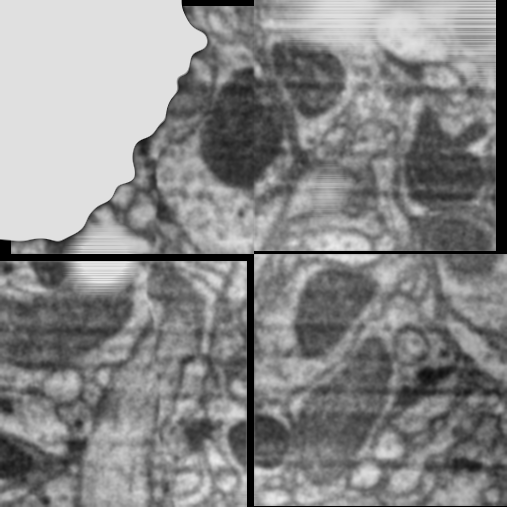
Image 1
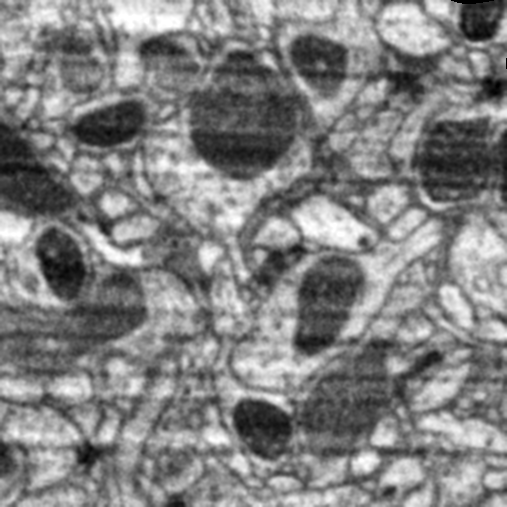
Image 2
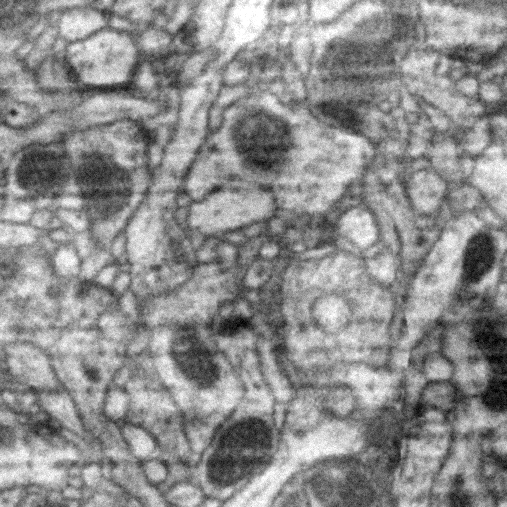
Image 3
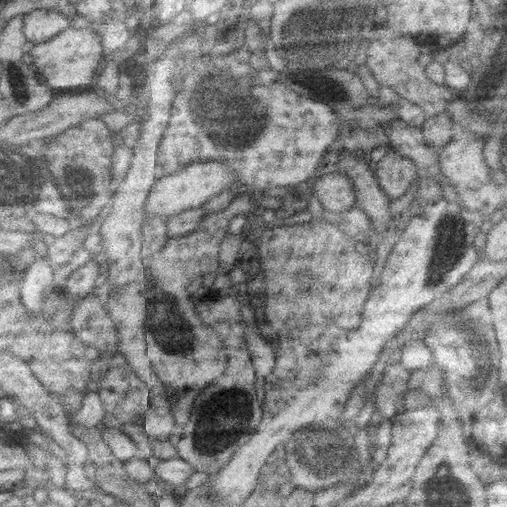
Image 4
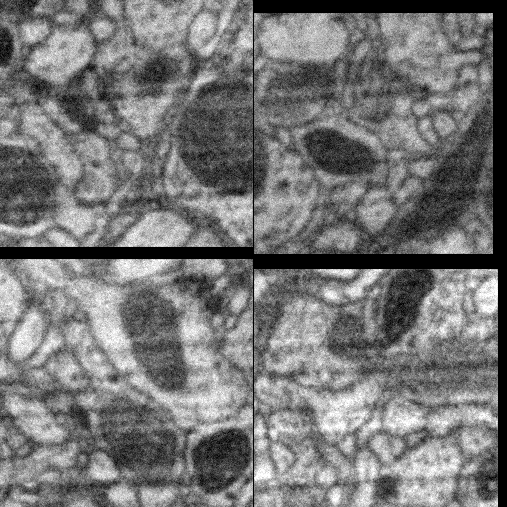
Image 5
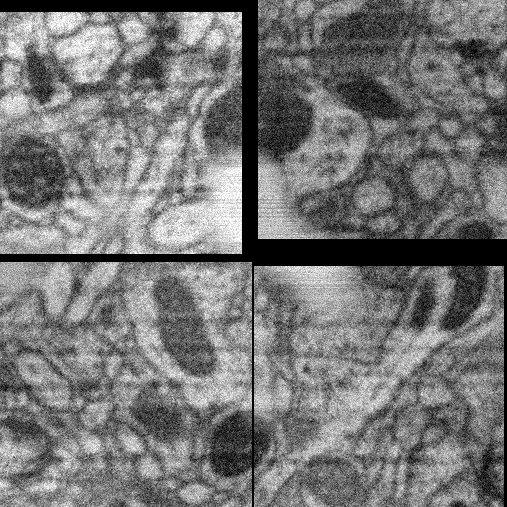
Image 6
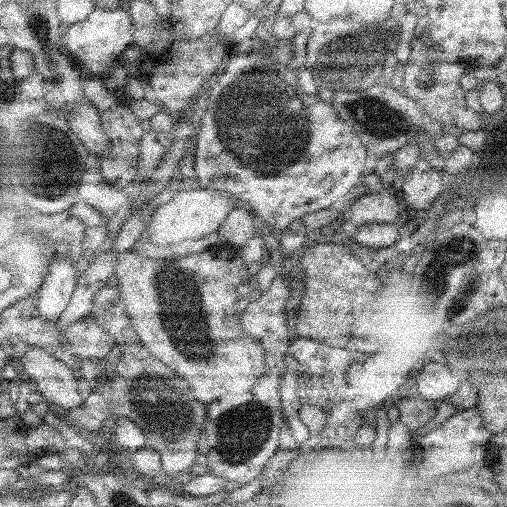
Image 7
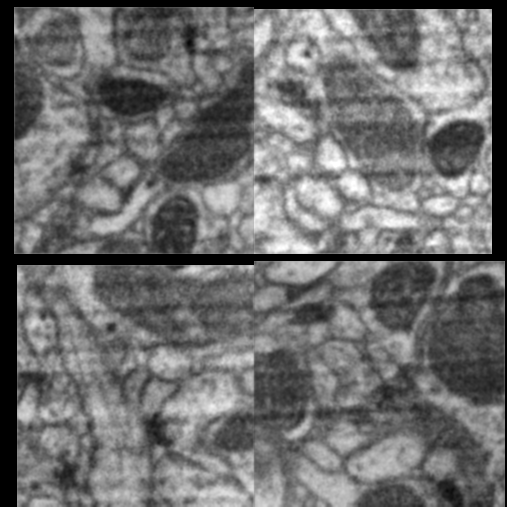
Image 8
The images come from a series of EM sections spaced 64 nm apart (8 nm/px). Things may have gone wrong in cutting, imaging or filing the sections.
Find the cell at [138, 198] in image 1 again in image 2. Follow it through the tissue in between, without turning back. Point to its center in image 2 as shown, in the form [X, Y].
[129, 229]

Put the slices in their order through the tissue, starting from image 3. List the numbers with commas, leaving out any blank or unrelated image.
3, 4, 6, 7, 5, 2, 8, 1

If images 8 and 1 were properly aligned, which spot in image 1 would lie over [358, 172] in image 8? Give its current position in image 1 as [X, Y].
[360, 462]

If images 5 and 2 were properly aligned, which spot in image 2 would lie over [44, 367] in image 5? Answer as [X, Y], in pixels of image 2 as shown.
[436, 331]

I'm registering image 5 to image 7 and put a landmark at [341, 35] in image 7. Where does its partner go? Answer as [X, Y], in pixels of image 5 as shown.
[290, 68]

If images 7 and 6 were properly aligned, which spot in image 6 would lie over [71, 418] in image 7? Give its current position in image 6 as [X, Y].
[69, 426]

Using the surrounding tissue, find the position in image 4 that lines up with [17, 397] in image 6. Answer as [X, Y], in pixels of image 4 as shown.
[0, 407]

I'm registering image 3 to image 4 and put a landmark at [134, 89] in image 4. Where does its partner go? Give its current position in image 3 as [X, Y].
[167, 89]

